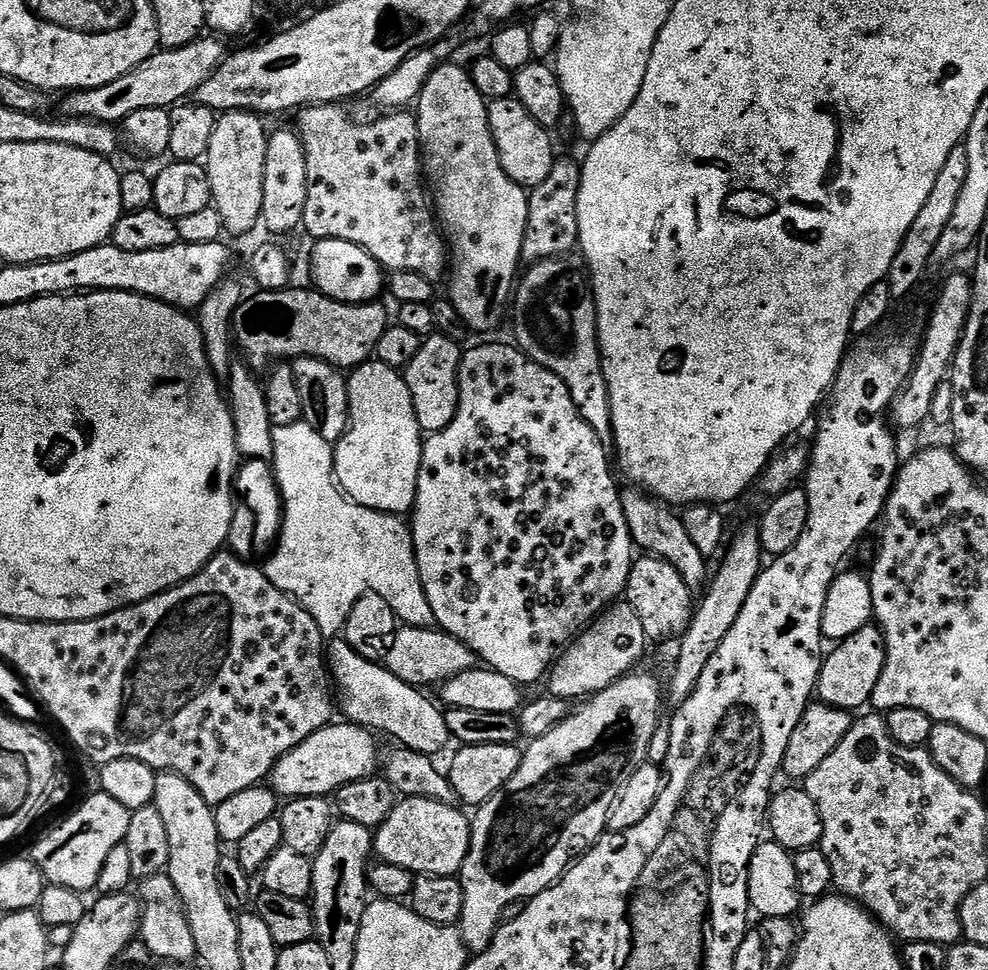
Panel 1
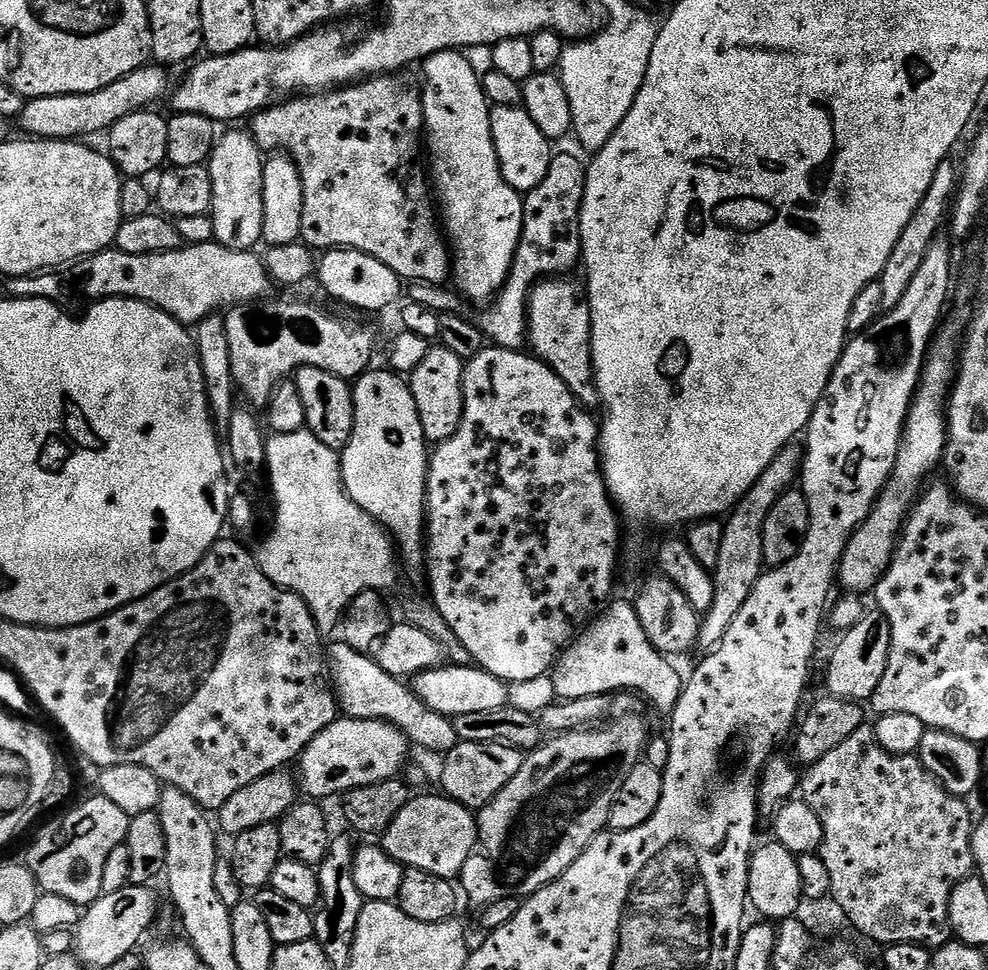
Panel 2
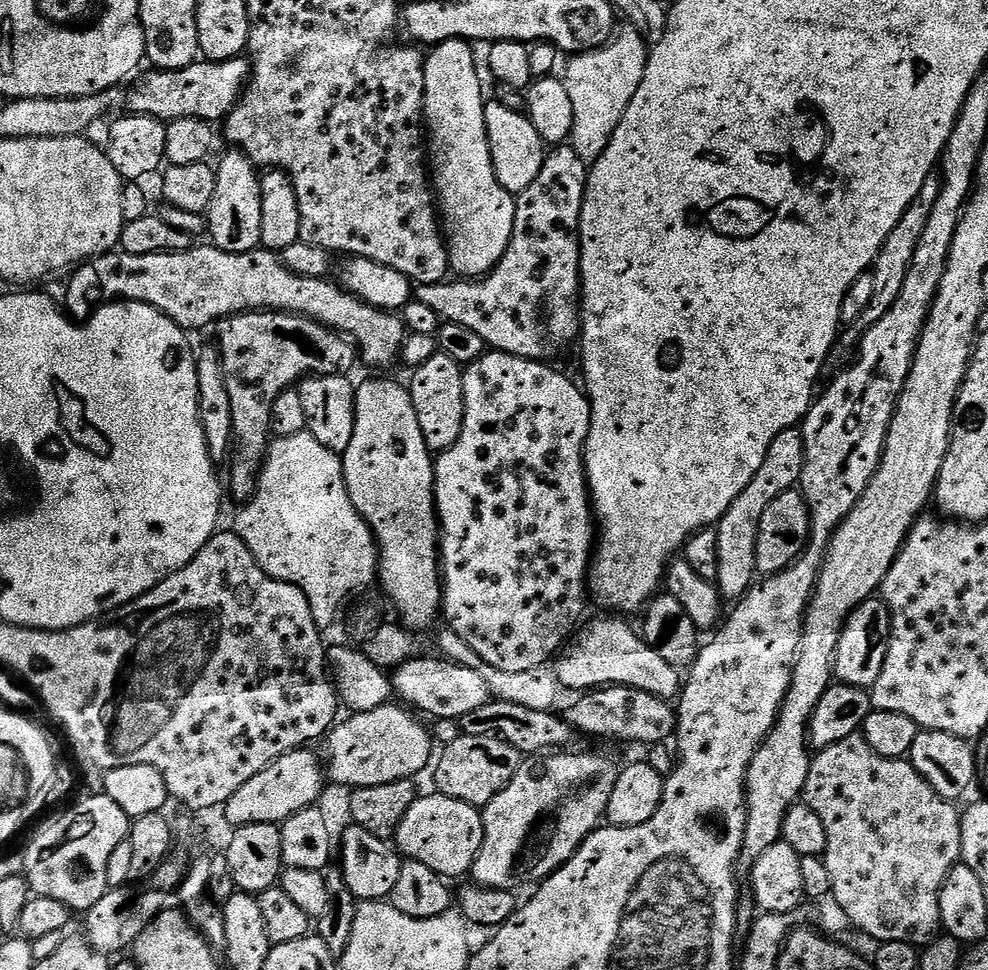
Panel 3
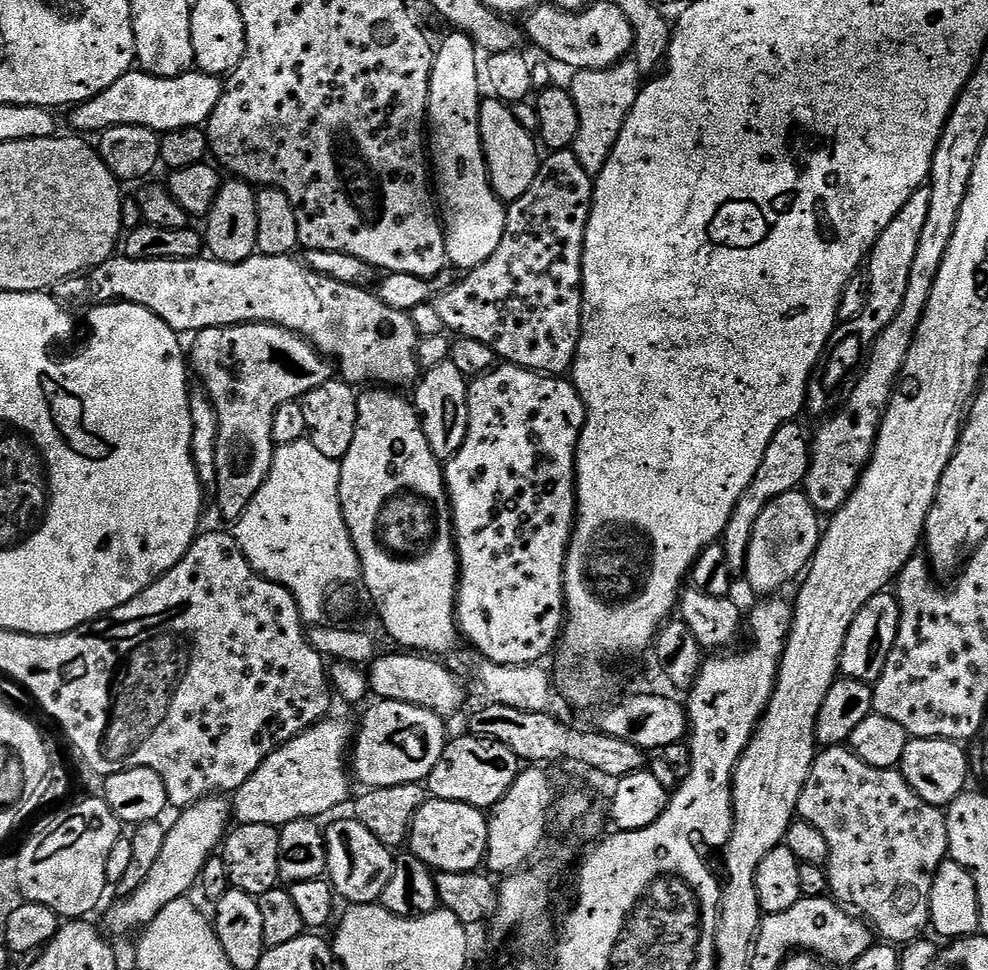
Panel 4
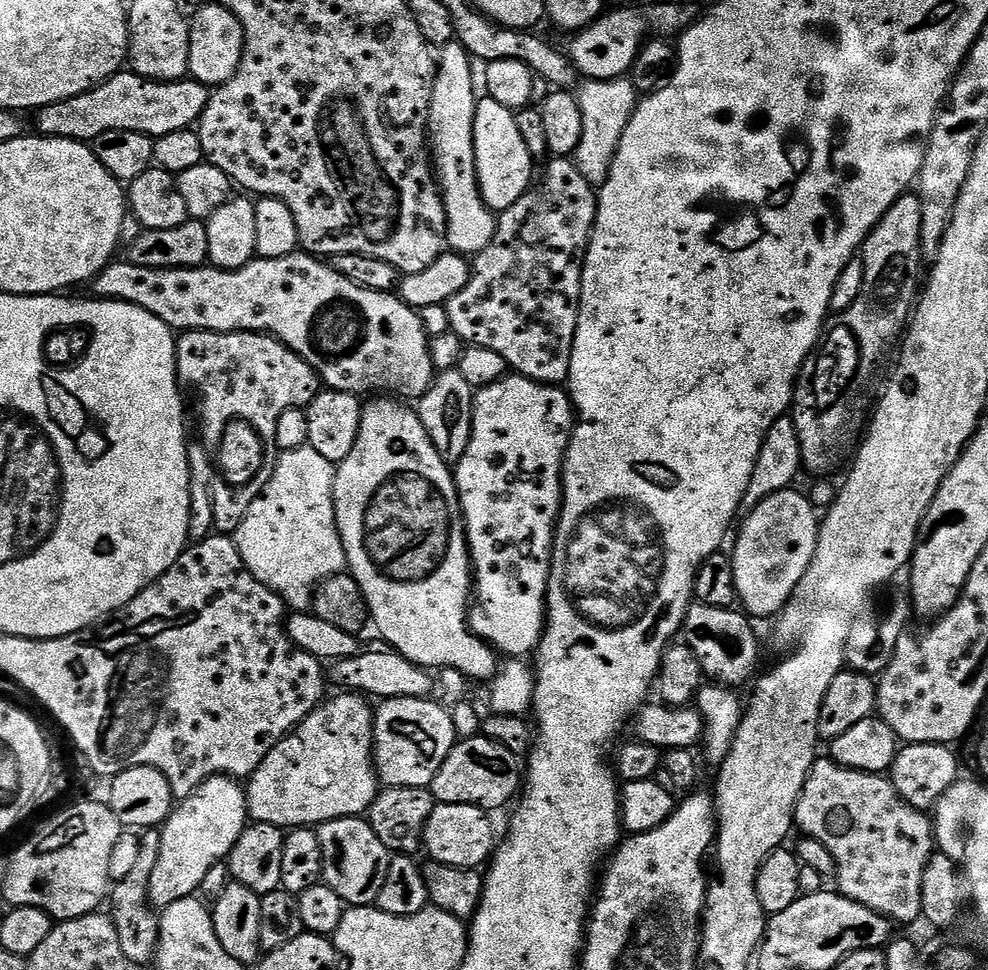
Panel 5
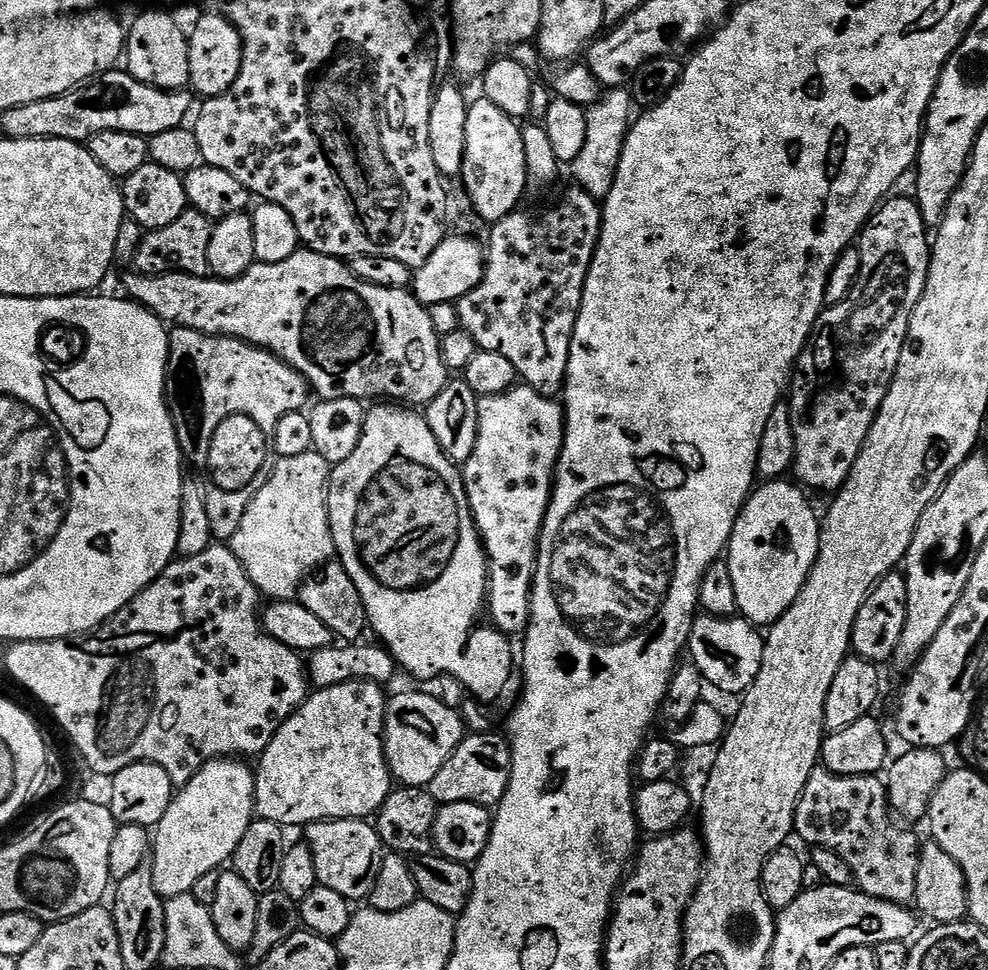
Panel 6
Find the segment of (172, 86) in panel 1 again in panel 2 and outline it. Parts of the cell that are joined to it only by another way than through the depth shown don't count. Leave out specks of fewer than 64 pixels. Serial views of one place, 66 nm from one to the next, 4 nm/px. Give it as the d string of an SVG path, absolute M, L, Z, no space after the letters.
M145 66L86 94L58 94L57 96L34 96L24 101L18 123L21 133L42 140L74 140L92 136L95 132L107 133L108 129L124 121L126 114L147 109L155 100L169 95L170 83L163 67Z

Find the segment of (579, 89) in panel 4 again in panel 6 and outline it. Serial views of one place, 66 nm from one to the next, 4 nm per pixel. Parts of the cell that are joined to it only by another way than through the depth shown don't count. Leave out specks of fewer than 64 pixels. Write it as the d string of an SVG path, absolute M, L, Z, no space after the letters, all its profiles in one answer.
M624 88L605 91L599 102L587 109L587 113L586 146L582 146L582 154L578 154L578 158L570 165L570 172L579 187L585 188L591 196L603 198L610 194L614 186L624 139L628 136L630 121L634 116L631 91Z

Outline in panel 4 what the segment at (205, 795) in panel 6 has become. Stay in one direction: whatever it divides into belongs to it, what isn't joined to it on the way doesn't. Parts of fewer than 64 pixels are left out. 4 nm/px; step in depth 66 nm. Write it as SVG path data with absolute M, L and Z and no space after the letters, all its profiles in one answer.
M220 794L207 796L177 815L180 817L170 824L166 846L162 846L162 854L158 862L154 862L146 882L142 882L138 890L126 897L120 908L120 916L109 918L109 933L128 932L135 924L147 926L158 914L162 914L164 907L170 906L170 902L187 897L191 893L188 891L197 887L202 866L206 866L208 859L221 847L224 837L230 831L230 804L224 800L227 799Z

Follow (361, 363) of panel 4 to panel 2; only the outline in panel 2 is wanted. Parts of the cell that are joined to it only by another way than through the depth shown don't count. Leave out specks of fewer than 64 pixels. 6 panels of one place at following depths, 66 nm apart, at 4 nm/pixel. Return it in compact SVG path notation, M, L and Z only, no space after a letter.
M215 242L192 244L189 248L188 245L181 246L173 252L150 254L149 256L109 250L81 260L71 269L71 271L73 270L72 288L78 295L85 296L88 302L113 298L143 300L145 304L150 304L152 307L160 308L166 314L170 314L178 323L195 326L219 310L227 310L235 305L246 304L269 295L268 271L264 268L263 259L259 255L255 256L256 254L252 250L239 252L223 248Z

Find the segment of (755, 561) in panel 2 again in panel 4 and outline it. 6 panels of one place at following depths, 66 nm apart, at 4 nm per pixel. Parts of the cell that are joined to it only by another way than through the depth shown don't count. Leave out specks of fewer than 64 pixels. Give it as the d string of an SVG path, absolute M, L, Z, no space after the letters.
M800 422L783 424L774 434L774 438L770 438L770 446L766 446L766 454L762 454L762 466L758 466L758 474L754 474L750 486L734 506L730 522L726 522L722 543L733 573L743 573L750 538L754 534L754 522L758 522L762 510L766 510L766 506L770 506L774 498L797 491L803 485L811 461L812 441L809 432L804 430Z

